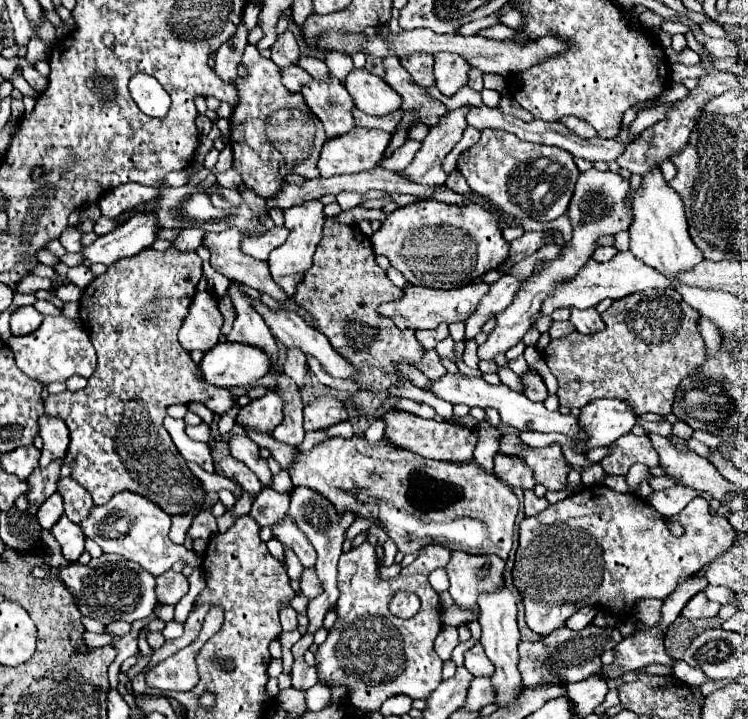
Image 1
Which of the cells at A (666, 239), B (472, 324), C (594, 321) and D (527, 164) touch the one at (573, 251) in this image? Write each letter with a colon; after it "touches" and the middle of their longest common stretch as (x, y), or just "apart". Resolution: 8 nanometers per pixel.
A: touches (632, 216)
B: touches (511, 299)
C: apart
D: touches (573, 192)

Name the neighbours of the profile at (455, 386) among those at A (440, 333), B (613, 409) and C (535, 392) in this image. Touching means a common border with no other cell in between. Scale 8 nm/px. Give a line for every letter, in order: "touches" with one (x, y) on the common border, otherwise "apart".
A: apart
B: touches (577, 424)
C: touches (530, 398)

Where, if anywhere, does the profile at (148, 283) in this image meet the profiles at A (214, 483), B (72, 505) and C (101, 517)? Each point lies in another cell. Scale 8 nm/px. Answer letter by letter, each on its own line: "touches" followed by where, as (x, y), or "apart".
A: touches (195, 477)
B: touches (83, 488)
C: touches (140, 495)

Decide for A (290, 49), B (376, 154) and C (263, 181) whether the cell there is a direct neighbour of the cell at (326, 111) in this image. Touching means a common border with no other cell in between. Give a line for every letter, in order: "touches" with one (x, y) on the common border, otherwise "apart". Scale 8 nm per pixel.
A: apart
B: touches (341, 133)
C: touches (314, 113)

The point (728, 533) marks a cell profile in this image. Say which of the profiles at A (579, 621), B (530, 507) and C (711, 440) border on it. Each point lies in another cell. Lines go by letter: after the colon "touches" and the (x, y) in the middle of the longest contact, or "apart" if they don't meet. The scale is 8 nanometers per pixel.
A: touches (580, 608)
B: touches (539, 513)
C: apart

